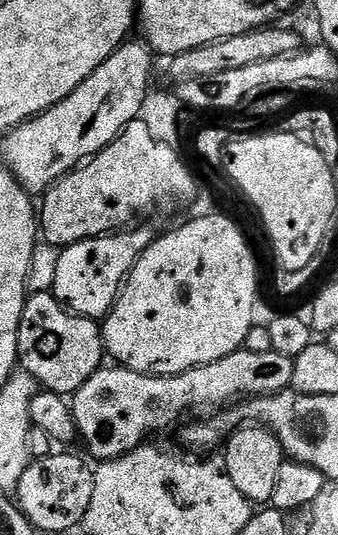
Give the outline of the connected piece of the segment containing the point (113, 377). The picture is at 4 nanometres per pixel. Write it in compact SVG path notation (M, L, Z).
M241 348L224 358L214 358L205 366L194 366L182 374L164 378L151 378L148 374L139 374L136 368L119 364L110 366L97 370L70 398L79 441L84 441L85 448L96 460L111 460L128 454L145 445L151 434L170 429L191 410L216 412L241 400L277 394L289 389L294 378L294 359L274 349L250 352Z

